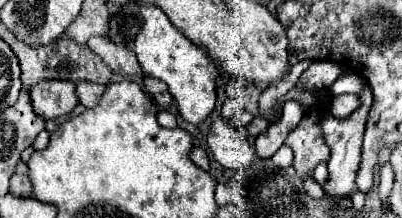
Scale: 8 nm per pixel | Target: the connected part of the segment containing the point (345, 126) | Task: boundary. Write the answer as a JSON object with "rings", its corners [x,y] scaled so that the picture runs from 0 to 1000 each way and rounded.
{"rings":[[[908,385],[905,408],[893,445],[898,486],[893,505],[883,505],[868,541],[833,541],[823,532],[818,514],[794,550],[794,587],[803,606],[803,633],[808,633],[808,661],[823,697],[823,725],[813,743],[813,771],[818,771],[818,835],[808,853],[808,881],[823,890],[823,899],[873,899],[873,881],[883,872],[883,789],[893,771],[893,743],[898,743],[898,642],[903,642],[903,596],[908,596],[908,532],[913,532],[913,505],[918,505],[918,477],[923,477],[923,450],[928,450],[928,422],[915,385]]]}

